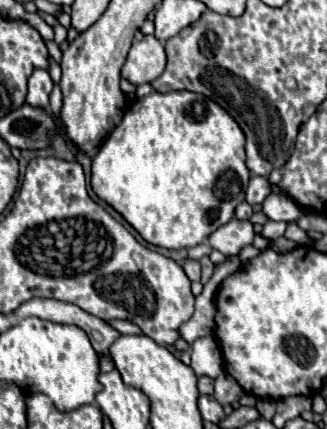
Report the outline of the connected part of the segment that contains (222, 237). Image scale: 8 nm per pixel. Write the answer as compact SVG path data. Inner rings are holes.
M232 219L228 225L222 225L208 237L208 243L224 255L236 255L244 245L252 245L254 229L250 221Z

